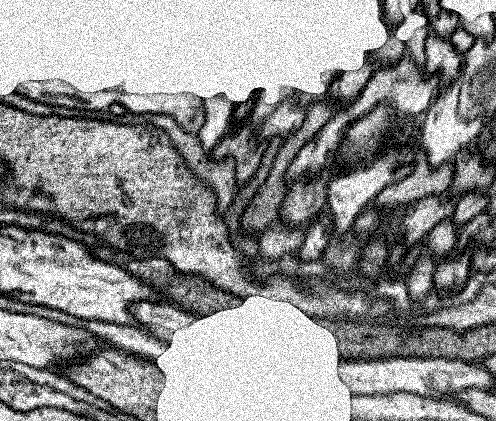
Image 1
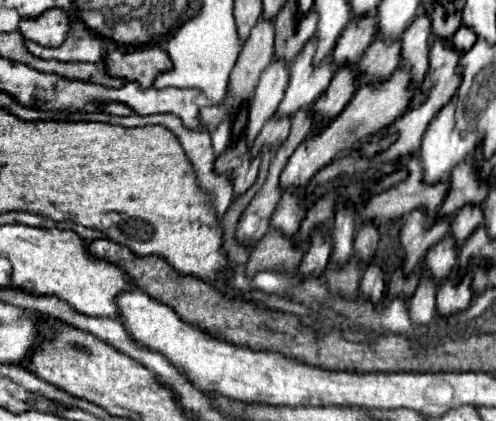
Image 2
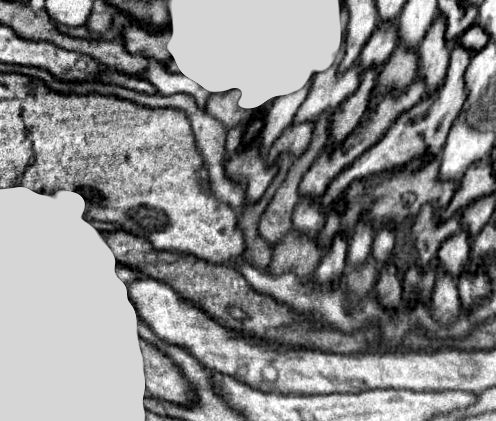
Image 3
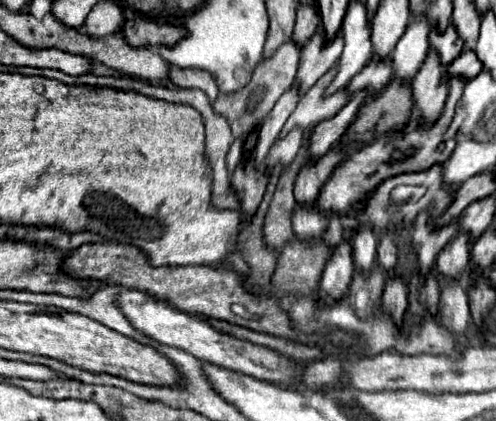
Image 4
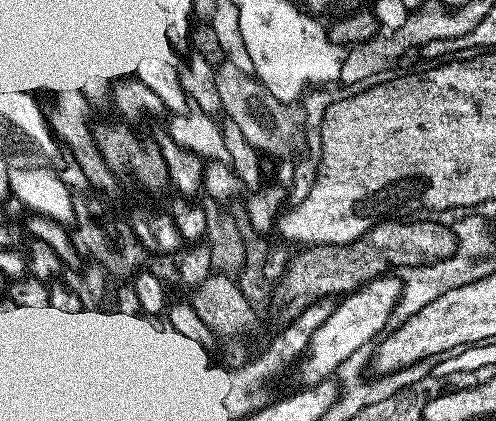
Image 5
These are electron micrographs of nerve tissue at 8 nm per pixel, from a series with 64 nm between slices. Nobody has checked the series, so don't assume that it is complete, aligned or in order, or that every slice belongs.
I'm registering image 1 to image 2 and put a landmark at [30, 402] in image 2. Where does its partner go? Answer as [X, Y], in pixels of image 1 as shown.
[38, 397]

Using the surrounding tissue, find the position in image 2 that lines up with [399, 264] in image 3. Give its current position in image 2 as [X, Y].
[377, 284]

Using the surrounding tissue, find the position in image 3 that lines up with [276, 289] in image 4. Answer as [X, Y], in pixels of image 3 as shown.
[264, 295]

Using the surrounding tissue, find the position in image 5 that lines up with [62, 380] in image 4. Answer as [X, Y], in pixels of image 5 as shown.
[451, 369]

